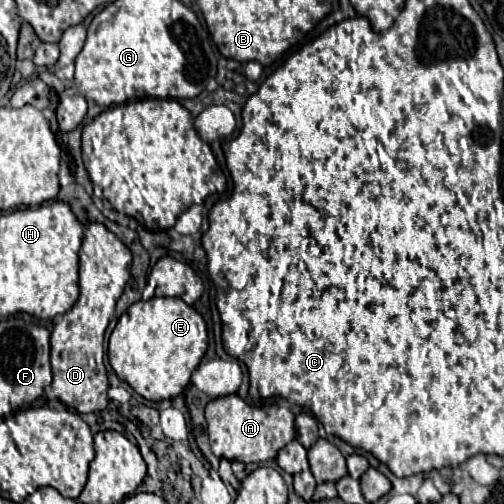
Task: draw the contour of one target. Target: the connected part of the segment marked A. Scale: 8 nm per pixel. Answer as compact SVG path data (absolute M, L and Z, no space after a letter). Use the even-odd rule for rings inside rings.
M238 394L222 396L206 404L206 422L212 452L218 458L240 462L274 460L278 450L294 438L294 414L280 404L250 406Z

